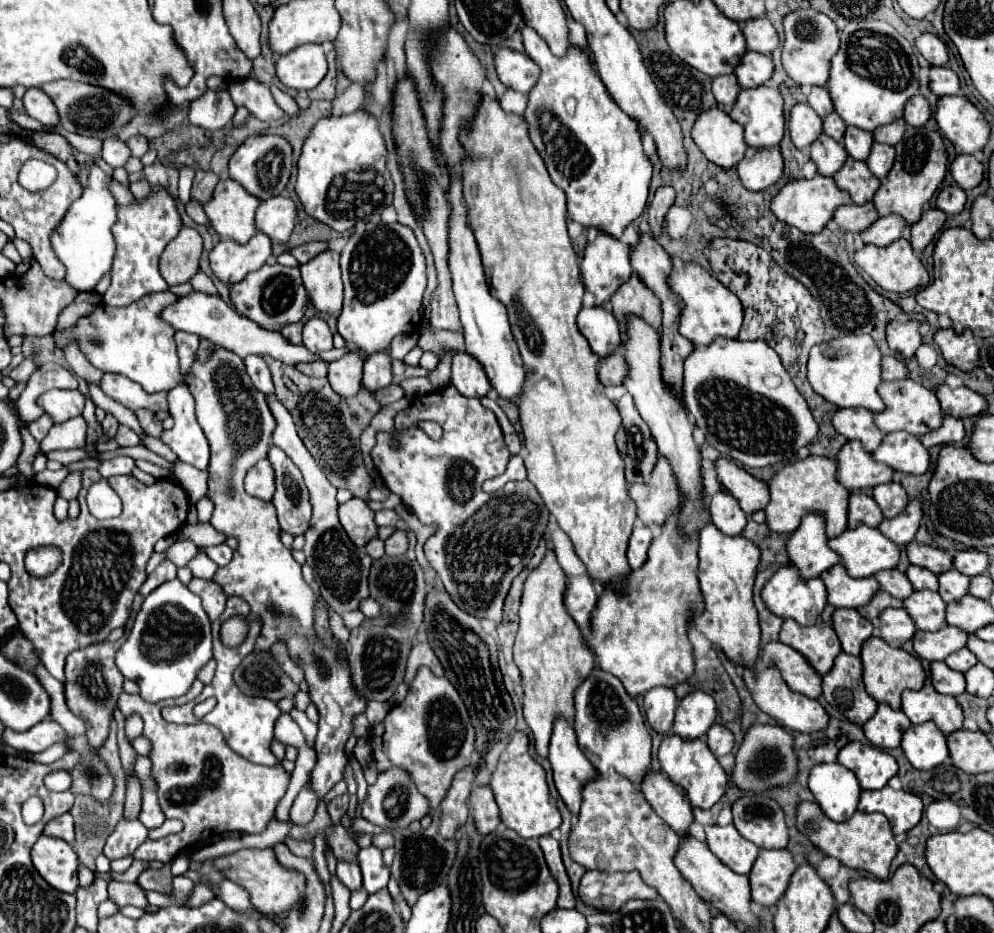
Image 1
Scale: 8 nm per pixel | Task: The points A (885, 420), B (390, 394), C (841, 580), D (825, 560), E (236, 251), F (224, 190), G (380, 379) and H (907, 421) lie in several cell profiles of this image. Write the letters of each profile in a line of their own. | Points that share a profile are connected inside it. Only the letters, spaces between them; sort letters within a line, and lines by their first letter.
A H
B
C
D
E
F
G

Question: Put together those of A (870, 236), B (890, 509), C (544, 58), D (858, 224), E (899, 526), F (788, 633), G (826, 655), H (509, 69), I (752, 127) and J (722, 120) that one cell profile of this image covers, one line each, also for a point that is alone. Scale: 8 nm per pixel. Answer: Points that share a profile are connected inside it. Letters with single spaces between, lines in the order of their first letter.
A
B
C
D
E
F G
H
I
J

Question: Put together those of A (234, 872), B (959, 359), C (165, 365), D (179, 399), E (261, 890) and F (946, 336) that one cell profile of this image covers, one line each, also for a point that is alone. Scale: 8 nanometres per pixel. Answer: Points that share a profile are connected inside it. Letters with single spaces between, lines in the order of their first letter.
A E
B F
C
D

